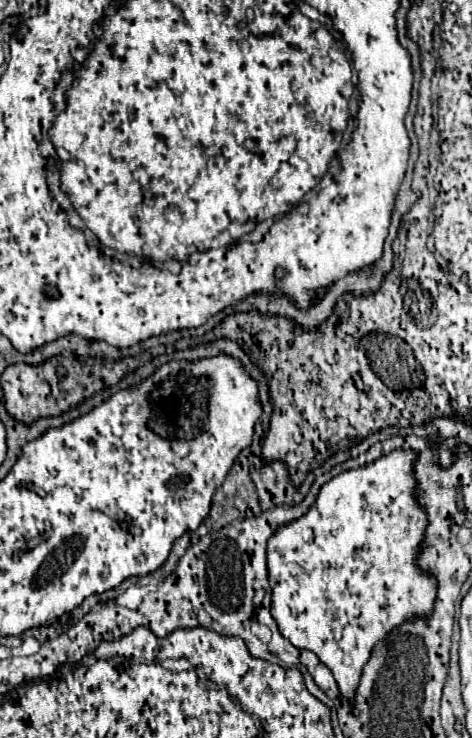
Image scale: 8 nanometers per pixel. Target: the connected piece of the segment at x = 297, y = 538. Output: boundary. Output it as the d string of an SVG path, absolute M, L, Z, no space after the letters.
M399 447L399 449L393 449L387 455L381 455L373 463L367 463L367 465L357 467L357 469L341 471L339 475L335 475L331 481L327 481L321 487L315 503L309 507L309 511L303 517L293 519L287 525L277 527L277 531L273 533L273 537L267 543L267 569L269 569L271 591L273 591L271 615L277 621L281 635L293 647L313 651L319 657L319 661L331 669L331 673L333 673L333 677L335 677L335 681L339 685L339 691L349 701L355 701L355 691L357 691L357 685L361 681L363 667L365 667L365 663L369 661L369 657L373 653L373 647L379 641L387 639L387 635L393 629L401 627L405 621L413 621L413 619L419 619L419 617L427 619L433 613L433 603L437 599L437 579L435 579L435 575L431 575L429 571L425 571L425 569L421 569L417 565L417 559L419 559L419 555L421 555L421 551L425 547L423 541L425 541L425 529L427 529L427 511L419 503L421 493L417 489L417 479L415 479L415 463L417 463L417 459L419 459L419 451Z

